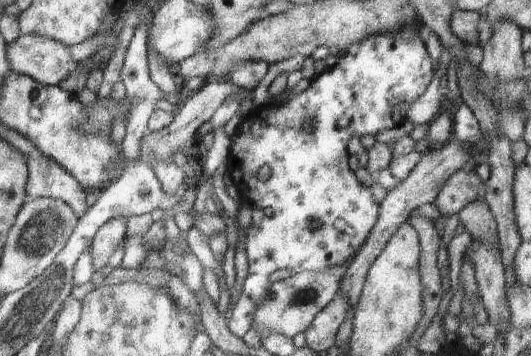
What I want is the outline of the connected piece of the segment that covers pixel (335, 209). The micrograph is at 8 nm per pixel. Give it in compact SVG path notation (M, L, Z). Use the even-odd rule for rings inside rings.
M411 21L408 25L400 29L395 29L394 31L370 34L364 38L364 41L351 45L349 49L343 49L338 54L338 57L339 60L329 70L323 71L319 77L315 76L311 80L309 87L302 93L295 95L291 100L283 103L264 104L251 112L245 122L241 118L240 127L231 137L232 143L229 152L231 159L228 163L228 174L237 186L241 197L253 209L252 220L245 234L245 256L247 256L249 263L248 274L244 284L242 284L243 289L241 295L236 298L236 305L233 307L228 324L229 330L239 338L242 338L249 329L253 328L252 316L254 308L258 300L267 292L270 285L269 276L275 270L289 270L291 275L296 275L303 271L326 271L330 267L343 267L365 246L365 242L367 242L374 226L378 222L381 214L381 204L375 200L374 192L376 188L363 185L355 176L355 172L349 168L347 158L349 156L349 150L347 150L347 144L349 144L349 140L353 136L363 136L363 134L376 136L381 130L389 130L389 128L399 126L401 124L401 108L403 108L403 118L405 118L405 112L427 90L429 82L433 78L433 62L431 62L431 58L429 58L429 54L425 50L419 21ZM305 120L312 121L312 126L318 132L313 133L312 130L305 129L303 125ZM262 166L269 166L271 168L271 176L266 182L257 178L257 172L259 172L259 168Z

